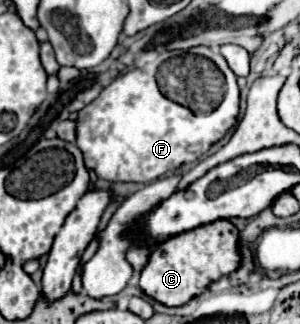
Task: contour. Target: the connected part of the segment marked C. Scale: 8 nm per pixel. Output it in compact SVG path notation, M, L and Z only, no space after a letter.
M216 220L194 230L170 236L152 254L142 270L140 288L164 306L182 306L204 292L212 282L240 268L240 232L230 220Z

